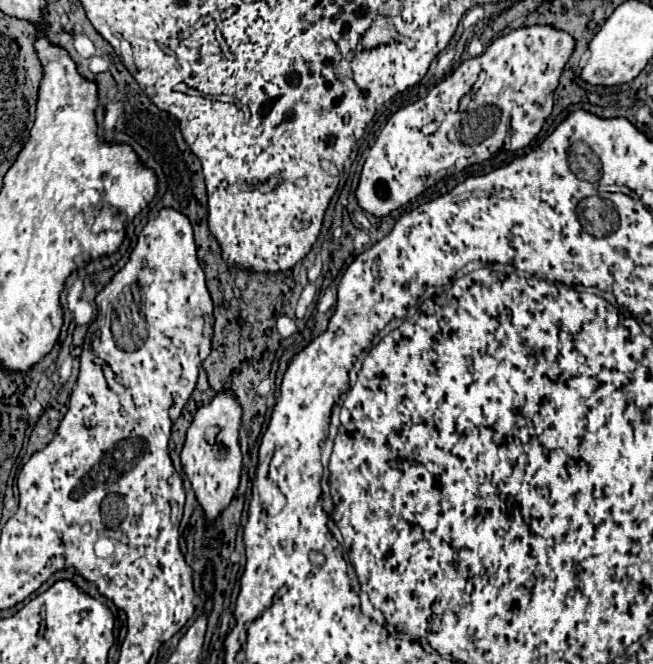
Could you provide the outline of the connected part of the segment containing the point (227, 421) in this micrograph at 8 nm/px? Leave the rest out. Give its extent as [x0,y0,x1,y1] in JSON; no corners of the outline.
[180,390,242,522]

